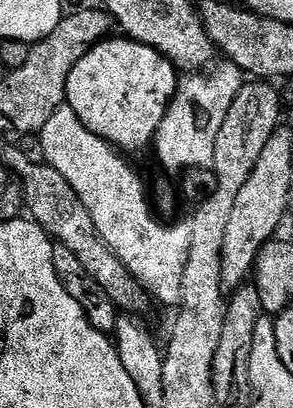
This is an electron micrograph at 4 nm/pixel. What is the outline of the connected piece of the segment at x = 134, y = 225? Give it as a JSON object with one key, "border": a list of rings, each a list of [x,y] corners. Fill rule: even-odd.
{"border":[[[63,105],[56,109],[56,113],[52,113],[52,117],[48,117],[48,125],[42,127],[40,138],[46,154],[45,162],[59,171],[68,181],[68,185],[72,185],[72,189],[76,189],[76,197],[84,201],[84,209],[88,209],[100,237],[120,257],[120,261],[131,271],[135,279],[145,286],[157,302],[159,299],[160,302],[166,303],[170,295],[177,296],[184,277],[184,265],[188,265],[188,249],[192,241],[189,222],[174,223],[171,227],[161,223],[157,219],[159,216],[151,200],[150,203],[146,200],[146,187],[142,184],[137,169],[126,160],[129,158],[115,150],[111,144],[96,137],[96,133],[89,131],[70,107]]]}

